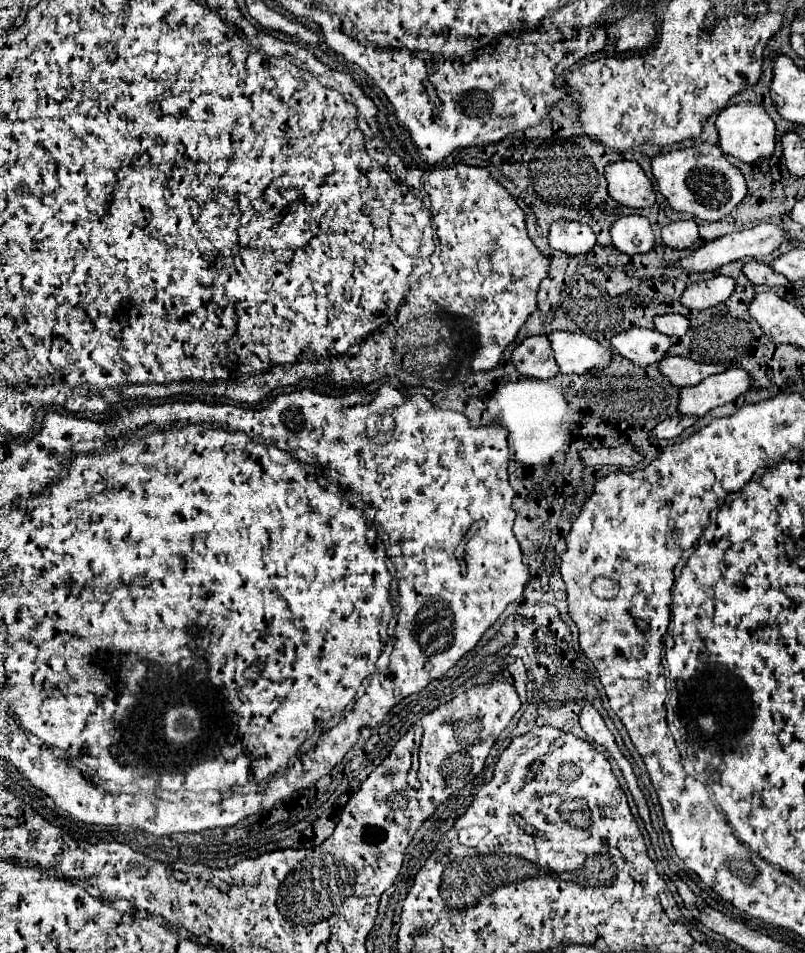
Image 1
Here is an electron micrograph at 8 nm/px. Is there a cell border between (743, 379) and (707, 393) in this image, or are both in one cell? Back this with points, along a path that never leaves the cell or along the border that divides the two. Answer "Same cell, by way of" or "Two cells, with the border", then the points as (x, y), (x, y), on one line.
Same cell, by way of (726, 386)

